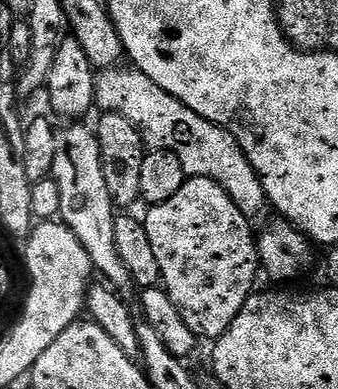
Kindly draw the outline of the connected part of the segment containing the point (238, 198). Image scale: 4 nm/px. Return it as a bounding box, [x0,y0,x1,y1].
[95,66,267,217]

